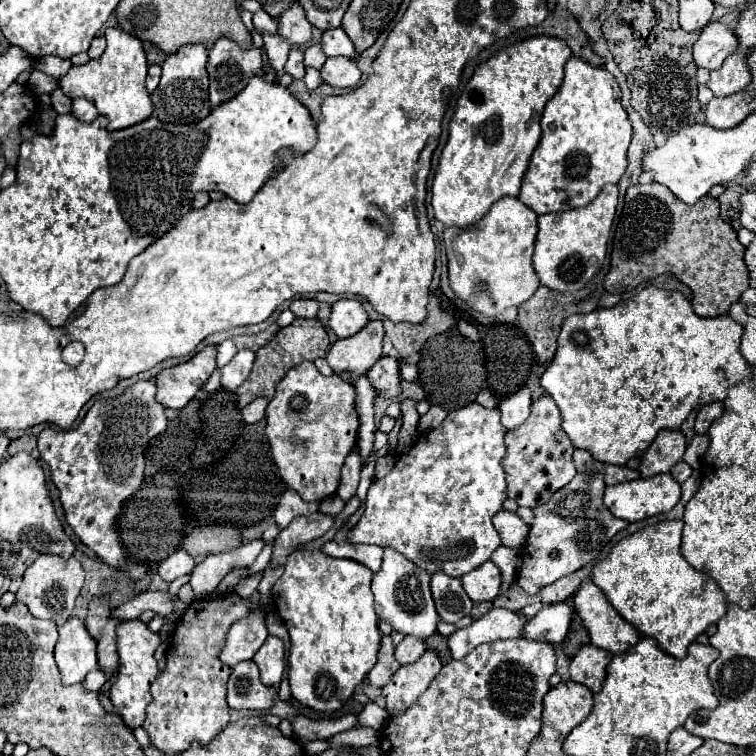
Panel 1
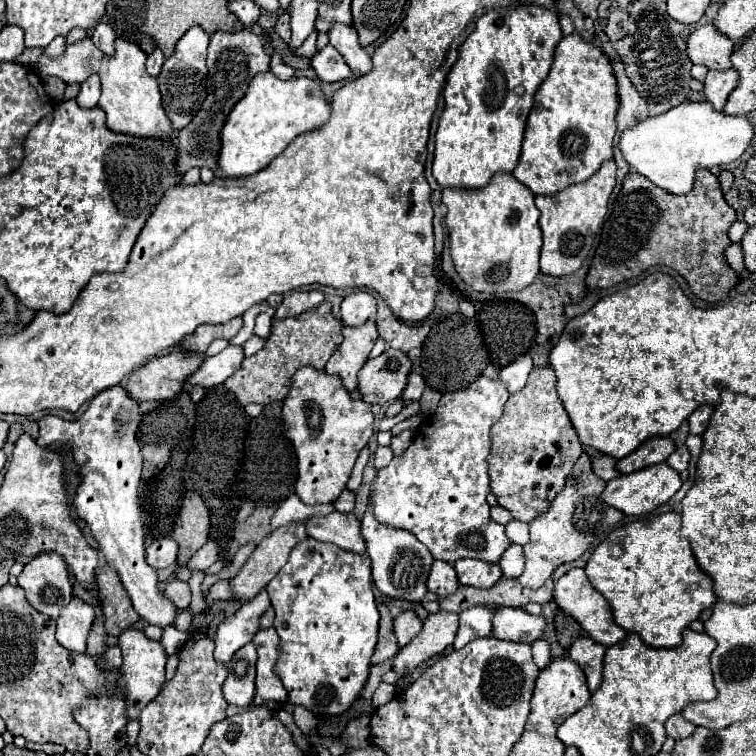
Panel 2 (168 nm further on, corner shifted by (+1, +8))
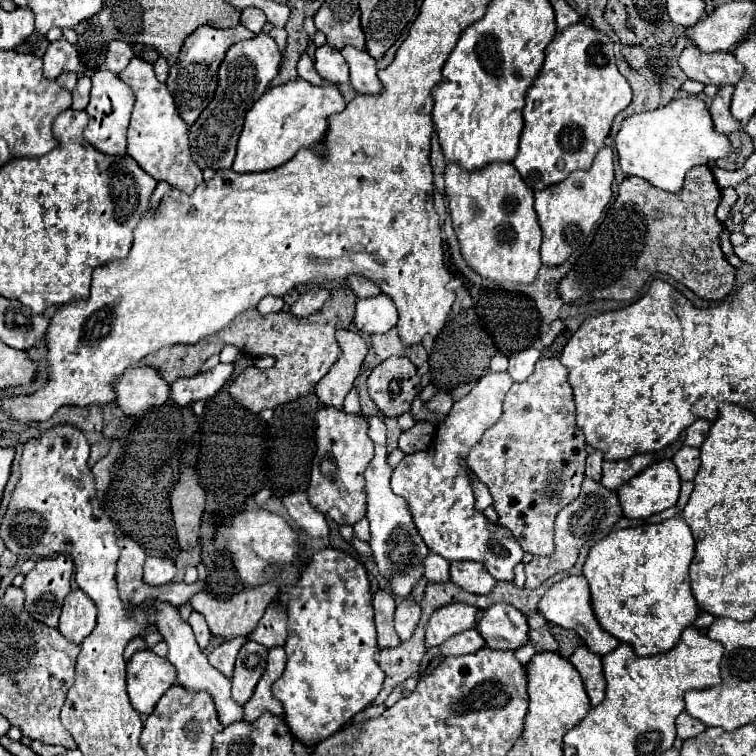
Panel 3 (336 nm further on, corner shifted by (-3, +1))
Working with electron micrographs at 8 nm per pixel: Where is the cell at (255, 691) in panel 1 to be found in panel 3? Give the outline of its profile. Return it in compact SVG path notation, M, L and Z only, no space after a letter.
M251 638L243 644L243 648L239 650L239 656L235 662L235 674L233 674L233 700L235 702L245 704L251 698L261 674L265 672L267 654L269 654L269 648Z

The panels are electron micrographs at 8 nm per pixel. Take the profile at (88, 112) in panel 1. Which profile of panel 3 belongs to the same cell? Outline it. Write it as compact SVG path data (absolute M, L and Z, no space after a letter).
M97 70L91 80L93 80L93 90L91 90L89 106L85 110L89 114L89 124L83 132L83 138L91 146L95 146L99 152L123 156L127 154L127 124L129 124L133 102L135 102L135 94L117 74L109 70Z

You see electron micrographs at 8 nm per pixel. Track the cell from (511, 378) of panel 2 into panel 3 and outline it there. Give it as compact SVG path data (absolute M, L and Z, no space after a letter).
M525 348L523 352L515 352L509 356L509 376L515 380L515 382L523 382L531 376L533 372L533 366L535 362L541 358L541 352L537 348Z

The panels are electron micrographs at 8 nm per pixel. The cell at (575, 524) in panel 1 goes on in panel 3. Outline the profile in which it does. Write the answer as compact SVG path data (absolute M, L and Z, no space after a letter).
M585 476L583 480L583 490L579 494L577 500L573 500L569 506L565 506L557 520L555 520L555 554L549 556L549 558L541 558L541 556L535 556L527 566L525 566L525 572L527 572L527 584L525 588L539 588L547 578L551 578L553 574L557 572L567 572L575 562L577 562L577 556L579 556L579 548L583 544L587 544L591 540L591 536L603 536L619 518L623 516L621 508L619 508L619 498L613 490L607 490L603 488L599 482L595 480L589 480Z

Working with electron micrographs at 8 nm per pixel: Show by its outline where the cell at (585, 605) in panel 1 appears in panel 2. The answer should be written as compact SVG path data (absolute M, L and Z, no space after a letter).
M571 569L567 575L563 575L557 585L555 585L555 603L567 613L567 615L573 615L579 625L591 635L593 641L605 645L605 647L611 647L619 641L623 641L623 637L627 635L627 631L619 625L615 625L613 621L613 613L609 609L609 603L597 593L597 589L593 589L593 585L589 583L587 575L583 569Z

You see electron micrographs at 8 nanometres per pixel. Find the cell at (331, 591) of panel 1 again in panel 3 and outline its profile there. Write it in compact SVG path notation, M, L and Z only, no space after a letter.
M325 548L311 556L299 582L287 588L287 598L287 668L271 692L283 704L291 734L301 744L313 746L365 710L385 680L385 672L375 662L377 634L367 572L349 554Z

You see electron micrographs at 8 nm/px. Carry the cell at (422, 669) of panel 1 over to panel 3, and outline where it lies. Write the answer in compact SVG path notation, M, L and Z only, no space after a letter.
M453 602L453 604L445 604L441 608L437 608L429 622L427 622L427 648L439 646L443 644L447 638L469 630L475 626L475 616L477 616L477 608L465 602Z

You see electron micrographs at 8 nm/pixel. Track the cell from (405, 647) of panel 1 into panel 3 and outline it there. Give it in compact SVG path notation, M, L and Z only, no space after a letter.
M403 598L401 604L397 604L395 610L395 632L401 640L411 638L417 622L421 616L421 606L413 598Z

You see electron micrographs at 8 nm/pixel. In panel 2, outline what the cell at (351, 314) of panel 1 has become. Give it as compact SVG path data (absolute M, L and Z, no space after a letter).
M367 291L349 293L341 303L341 321L343 325L355 327L363 325L375 315L375 299Z

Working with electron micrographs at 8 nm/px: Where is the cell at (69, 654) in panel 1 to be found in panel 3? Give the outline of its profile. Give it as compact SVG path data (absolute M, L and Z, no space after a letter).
M79 588L71 590L61 610L59 632L67 640L81 644L83 638L89 636L91 630L95 628L95 618L97 618L95 602L87 594L83 594Z

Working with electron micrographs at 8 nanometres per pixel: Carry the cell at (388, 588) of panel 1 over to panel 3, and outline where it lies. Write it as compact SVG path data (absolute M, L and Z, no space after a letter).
M369 416L369 438L375 442L375 456L367 466L365 478L367 478L367 520L371 526L371 548L379 566L379 572L391 582L391 592L397 596L409 596L417 584L417 580L423 576L423 560L429 552L423 538L419 536L411 510L407 508L407 502L393 494L389 482L391 482L391 466L385 462L387 450L385 450L385 424L381 416Z

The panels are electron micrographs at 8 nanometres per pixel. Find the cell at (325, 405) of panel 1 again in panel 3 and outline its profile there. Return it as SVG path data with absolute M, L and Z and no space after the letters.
M321 406L315 414L317 422L317 452L313 458L309 502L323 514L331 516L339 526L355 526L367 514L365 468L373 456L373 444L367 434L367 420L363 416L345 414L329 406Z

